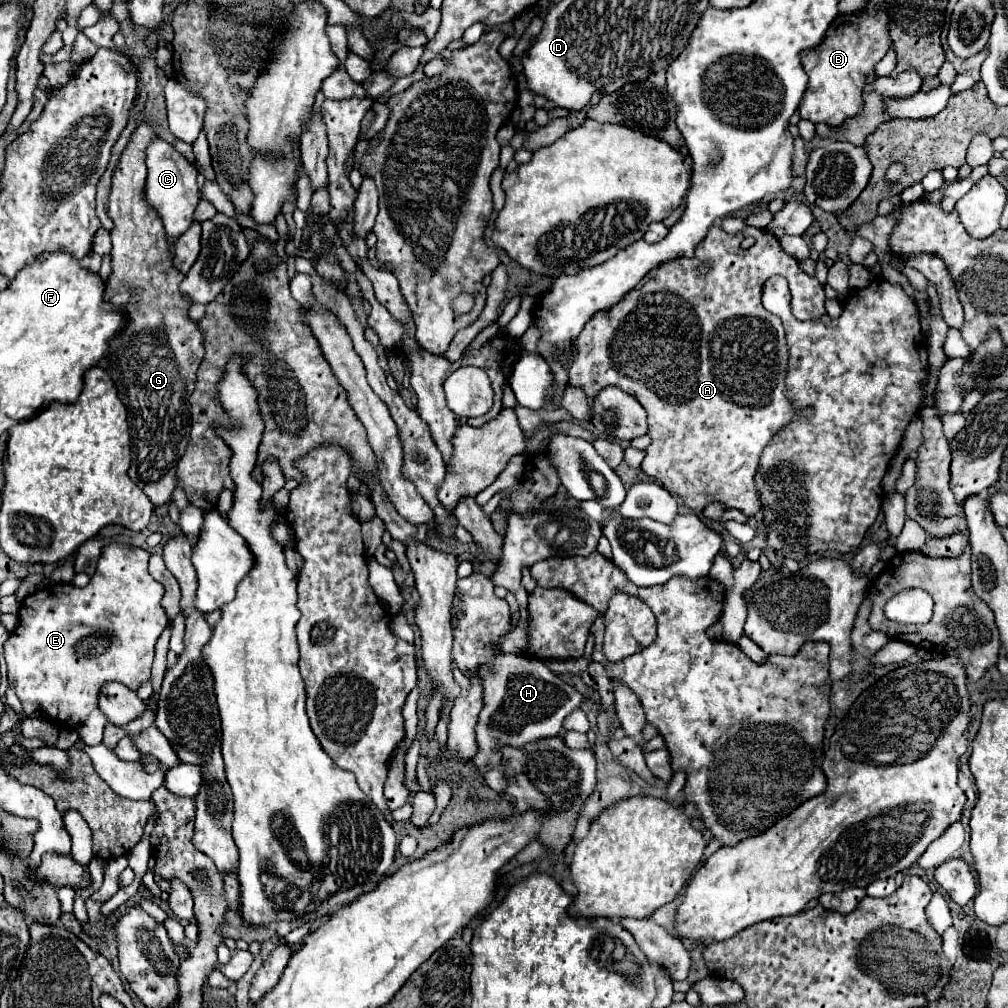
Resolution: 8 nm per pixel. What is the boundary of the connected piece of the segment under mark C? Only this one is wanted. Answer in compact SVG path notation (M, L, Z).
M157 138L147 148L147 184L145 198L159 212L165 232L171 240L177 240L193 222L193 212L201 200L201 192L197 186L197 170L195 166L183 158L173 144Z

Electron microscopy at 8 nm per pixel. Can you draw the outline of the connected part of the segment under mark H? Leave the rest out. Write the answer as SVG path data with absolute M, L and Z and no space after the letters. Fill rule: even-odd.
M495 654L491 662L479 666L479 676L485 696L475 728L475 740L479 748L471 762L475 768L481 768L481 772L487 766L501 766L505 762L505 744L523 748L529 742L559 736L565 716L579 710L587 700L575 686L563 682L543 662L533 662L521 654Z

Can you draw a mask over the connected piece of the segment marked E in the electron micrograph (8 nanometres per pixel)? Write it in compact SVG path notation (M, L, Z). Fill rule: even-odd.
M111 542L111 544L103 546L97 570L95 570L95 574L91 576L91 582L85 588L79 588L75 584L49 584L49 586L45 586L45 588L41 588L41 590L23 598L21 608L19 608L19 626L15 628L15 632L9 634L9 638L5 642L5 660L7 660L7 668L9 668L9 682L11 682L17 698L21 702L35 704L41 710L41 714L45 716L45 720L55 724L57 730L77 730L83 724L83 720L99 706L99 694L101 694L101 688L103 688L105 682L115 680L115 682L125 684L131 690L137 690L145 680L149 680L151 664L153 664L153 656L155 656L155 652L153 652L155 642L161 636L161 632L167 628L167 614L161 608L161 598L163 598L165 590L147 572L149 556L151 554L143 548L137 548L137 546L131 546L131 544L121 544L121 542Z

